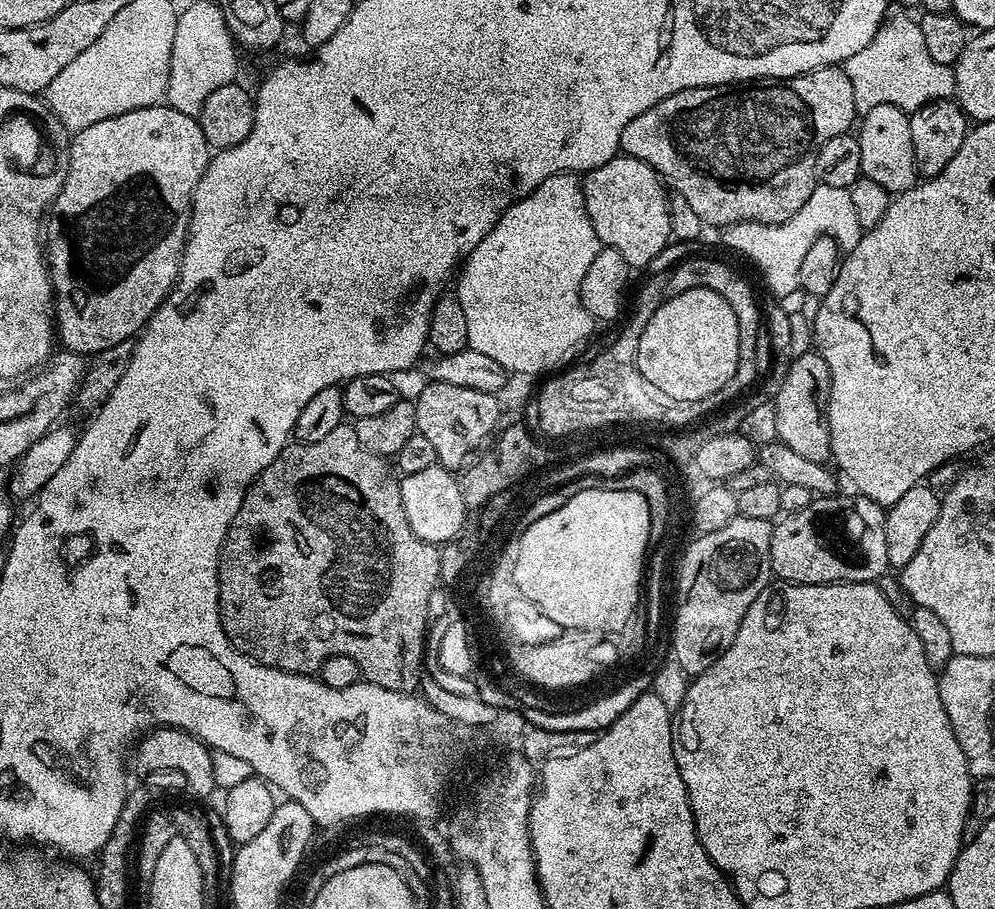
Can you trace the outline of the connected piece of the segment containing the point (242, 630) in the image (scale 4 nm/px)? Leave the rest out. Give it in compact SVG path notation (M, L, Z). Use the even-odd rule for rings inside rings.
M351 423L334 426L322 442L289 443L249 486L220 551L220 621L229 642L242 655L259 664L299 676L319 673L326 658L349 656L358 662L360 670L376 678L376 683L384 682L384 688L400 678L390 674L394 652L406 654L400 674L412 668L414 662L425 662L425 639L433 607L428 593L429 588L440 581L441 551L433 543L417 541L408 532L400 508L401 498L400 480L393 465L383 456L370 454L370 450L358 442L358 434ZM374 516L382 520L382 524L386 524L386 518L402 520L390 522L392 534L396 536L392 544L392 568L394 576L400 578L400 584L394 586L396 594L382 594L382 588L372 588L372 578L358 580L358 558L352 556L358 546L358 522L362 526L366 518Z

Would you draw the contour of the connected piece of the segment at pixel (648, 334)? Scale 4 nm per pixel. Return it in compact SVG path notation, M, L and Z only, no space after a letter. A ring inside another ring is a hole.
M695 288L668 296L654 310L639 339L637 368L658 390L682 402L706 398L734 378L738 366L738 318L714 290Z

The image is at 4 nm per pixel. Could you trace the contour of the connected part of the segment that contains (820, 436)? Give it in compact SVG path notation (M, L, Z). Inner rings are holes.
M809 350L793 360L789 373L786 374L785 381L774 399L777 412L777 441L802 454L802 458L810 458L819 464L825 463L832 455L825 412L829 394L830 370L819 351Z

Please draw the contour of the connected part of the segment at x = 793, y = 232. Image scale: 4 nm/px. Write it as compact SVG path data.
M817 183L815 190L810 194L806 206L781 224L758 224L745 221L743 224L734 224L723 229L724 244L736 248L752 264L760 267L764 275L764 284L776 296L788 296L792 291L800 288L800 271L802 258L806 258L806 250L814 246L820 236L830 236L840 247L841 253L847 254L858 246L862 229L858 222L858 213L854 210L854 202L850 199L848 189L838 186L826 186Z

